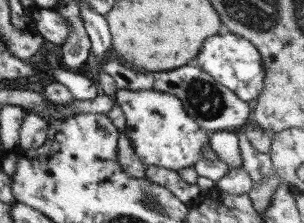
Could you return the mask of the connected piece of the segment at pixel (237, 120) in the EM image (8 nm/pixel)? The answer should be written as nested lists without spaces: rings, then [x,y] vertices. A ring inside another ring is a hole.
[[[105,62],[101,66],[102,72],[106,73],[115,83],[116,89],[129,91],[155,90],[165,92],[176,97],[181,104],[182,110],[207,133],[213,131],[237,131],[245,128],[250,123],[251,103],[245,103],[232,94],[219,82],[210,78],[206,73],[191,66],[181,66],[167,72],[148,72],[138,68],[125,68],[121,62]]]

